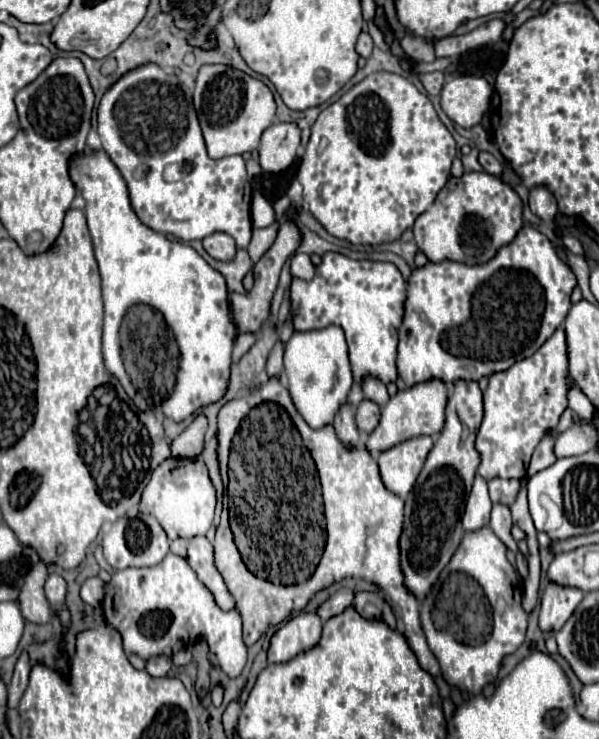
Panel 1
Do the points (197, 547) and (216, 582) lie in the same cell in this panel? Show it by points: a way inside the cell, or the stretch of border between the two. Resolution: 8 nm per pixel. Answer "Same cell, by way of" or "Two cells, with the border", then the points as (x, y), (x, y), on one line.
Same cell, by way of (204, 563)

